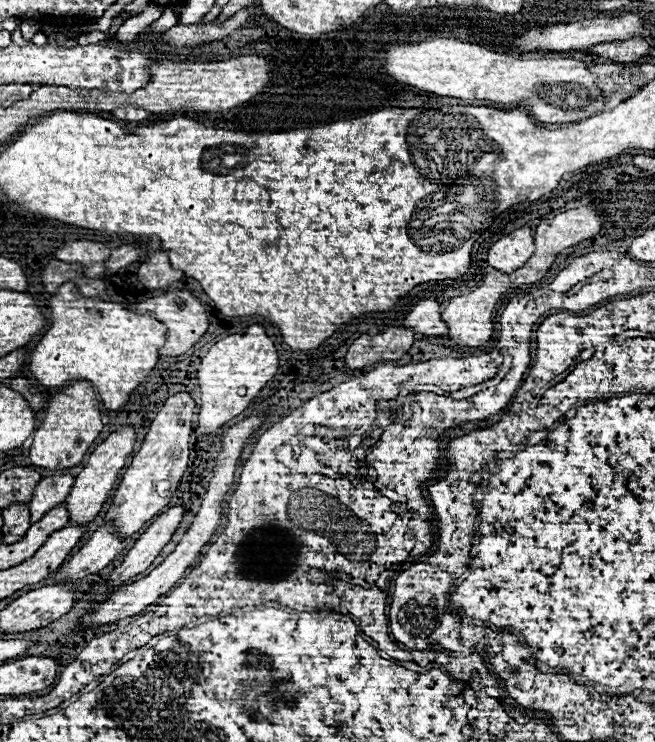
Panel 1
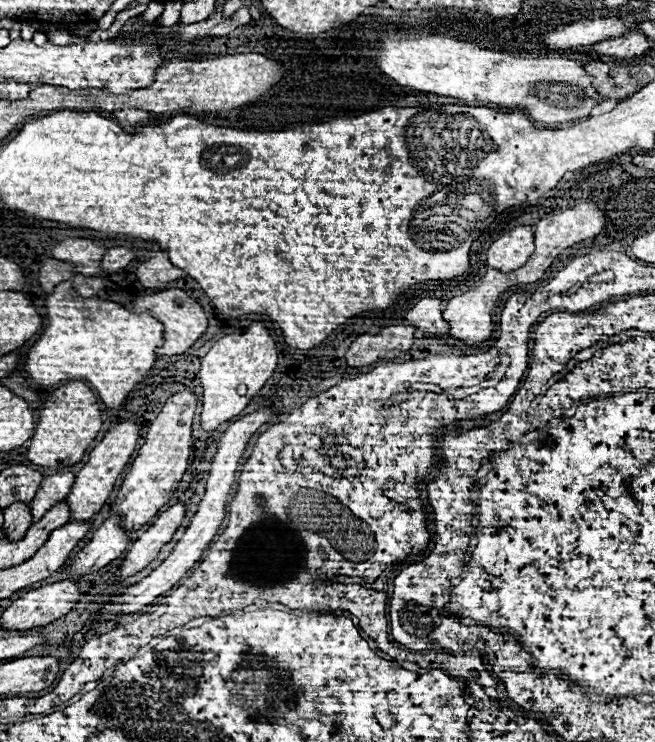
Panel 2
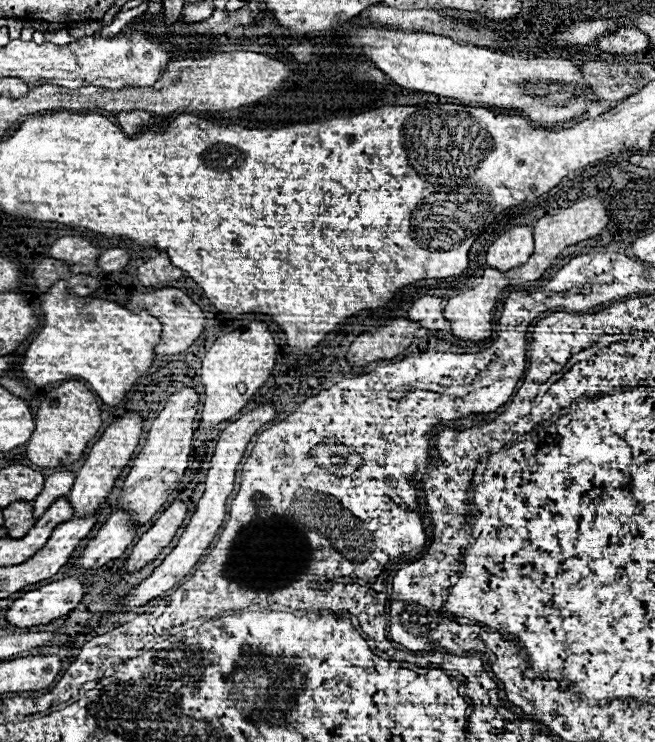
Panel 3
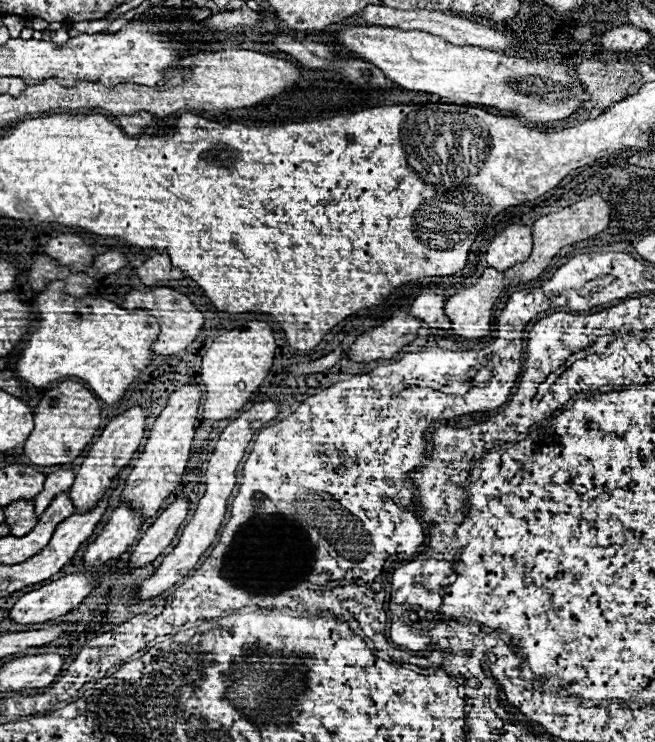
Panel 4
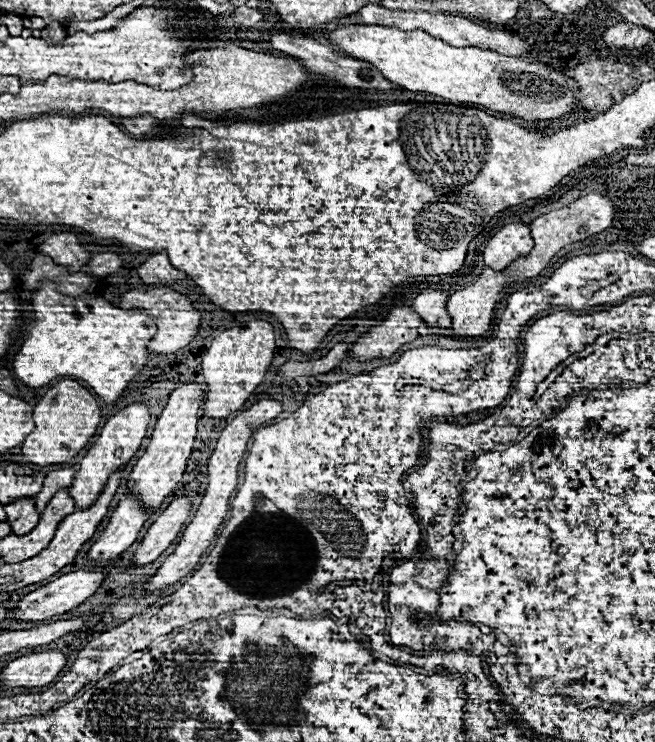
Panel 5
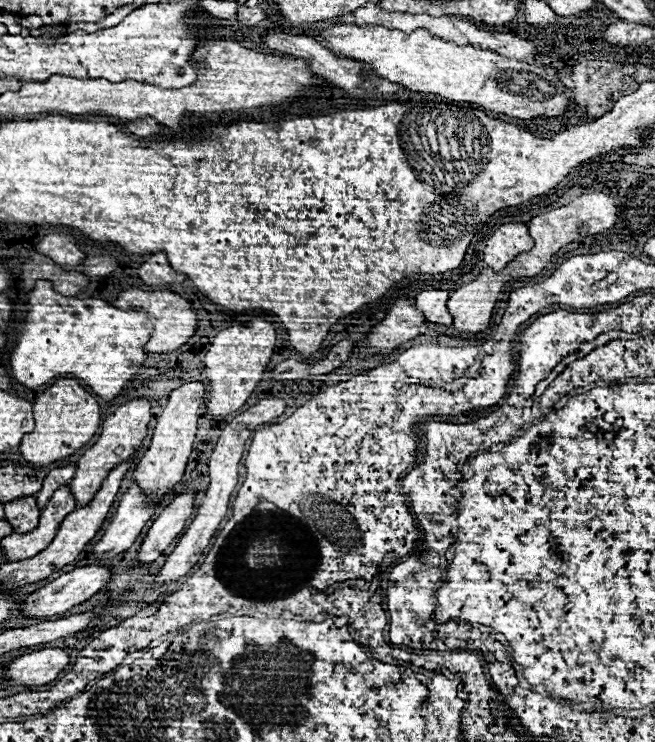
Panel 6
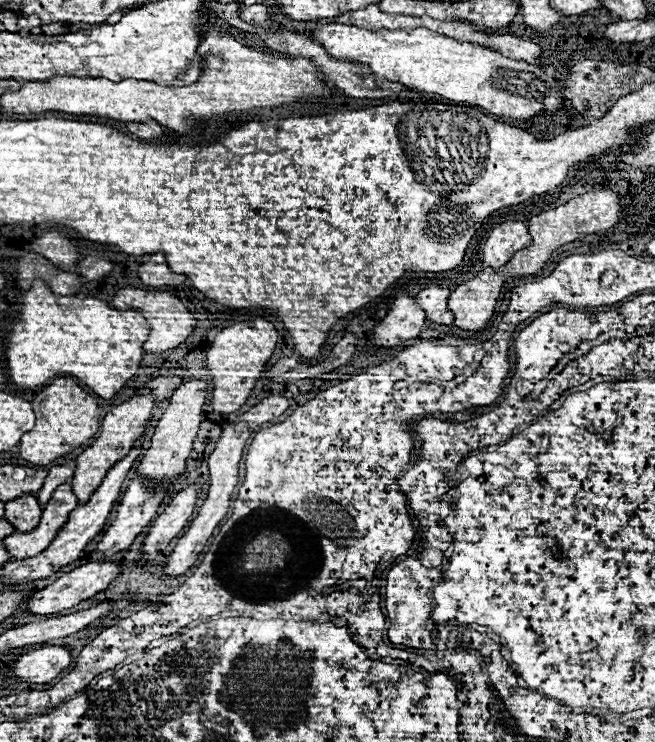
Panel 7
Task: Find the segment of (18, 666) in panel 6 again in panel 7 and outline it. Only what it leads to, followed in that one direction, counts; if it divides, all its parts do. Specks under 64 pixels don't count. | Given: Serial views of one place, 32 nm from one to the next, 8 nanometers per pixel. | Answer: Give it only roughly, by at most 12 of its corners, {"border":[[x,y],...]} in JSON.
{"border":[[42,646],[20,656],[12,676],[48,684],[72,664],[70,648]]}

